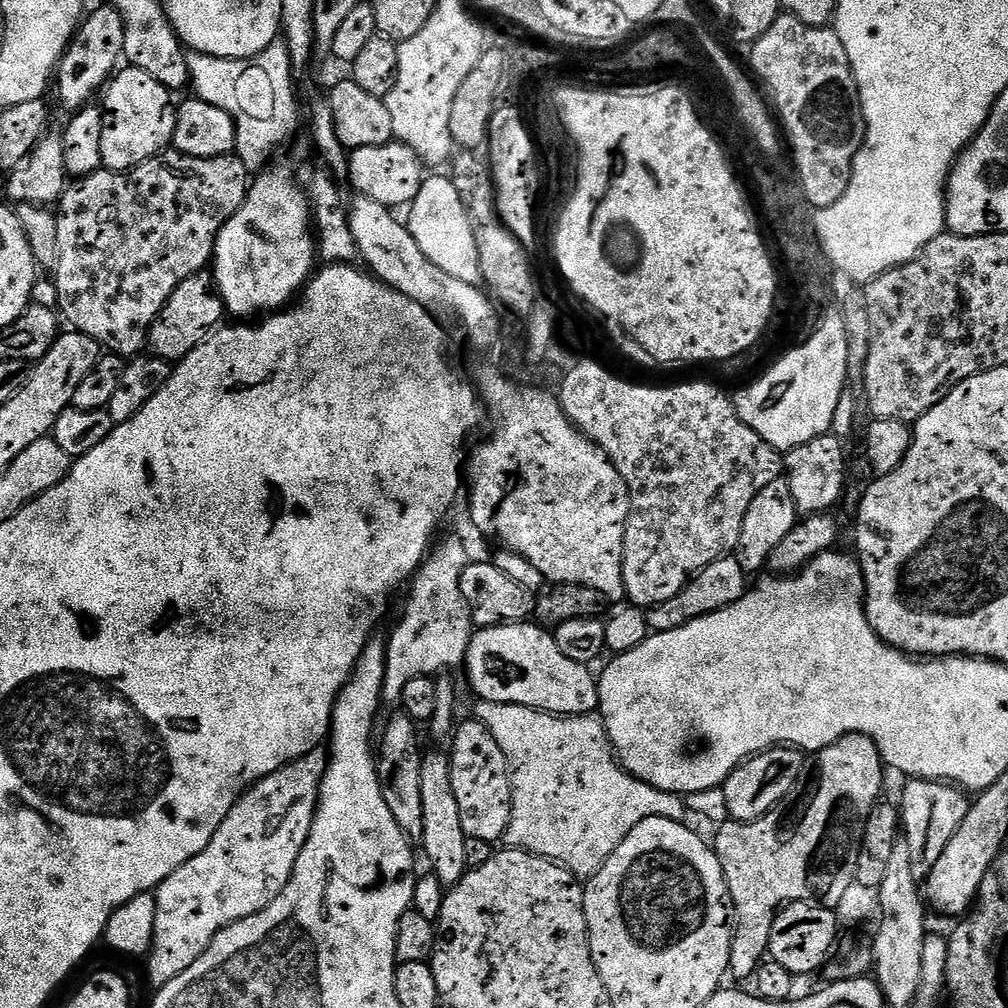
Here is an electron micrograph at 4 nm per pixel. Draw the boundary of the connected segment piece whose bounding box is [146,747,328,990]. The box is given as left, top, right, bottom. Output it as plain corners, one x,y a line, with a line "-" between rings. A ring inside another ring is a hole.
319,747
310,754
298,758
286,766
282,766
274,774
270,774
266,778
259,780
258,783
253,784
243,796
237,799
236,804
230,810
230,814
226,814
222,826
218,826
218,830
214,830
214,838
210,838
206,850
202,850
197,856
190,858
190,862
178,866
178,870
174,870
174,874
167,876
160,884
160,887
155,889
156,917
154,918
154,938
152,939
152,950
146,957
148,980
153,984
153,989
159,990
164,988
170,982
174,982
174,978
178,978
178,974
190,970
190,966
194,966
194,962
198,962
198,958
202,958
202,954
208,949
213,938
226,926
230,926
242,918
257,916
266,906
270,906
270,902
274,902
274,898
278,898
278,894
284,889
286,882
290,882
290,874
294,870
294,862
298,862
298,854
302,854
302,846
306,846
306,838
310,834
310,826
316,817
316,803
320,801
320,783
327,768
328,752
323,747

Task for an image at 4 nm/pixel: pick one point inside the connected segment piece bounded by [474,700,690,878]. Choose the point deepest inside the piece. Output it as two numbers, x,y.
572,802

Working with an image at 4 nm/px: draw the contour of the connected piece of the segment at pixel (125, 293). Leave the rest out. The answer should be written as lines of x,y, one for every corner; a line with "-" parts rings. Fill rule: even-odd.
165,150
129,172
101,170
69,183
55,209
58,254
54,283
59,315
113,356
141,355
148,343
148,329
174,290
213,263
218,234
242,206
249,187
248,167
235,154
207,160
175,150

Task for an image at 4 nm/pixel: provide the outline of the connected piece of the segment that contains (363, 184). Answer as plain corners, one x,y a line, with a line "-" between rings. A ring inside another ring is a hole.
393,142
386,146
362,146
351,149
348,158
347,183
356,187
361,196
370,198
382,206
393,210
411,205
420,193
420,187
426,179
426,165
420,161
420,156
410,146

